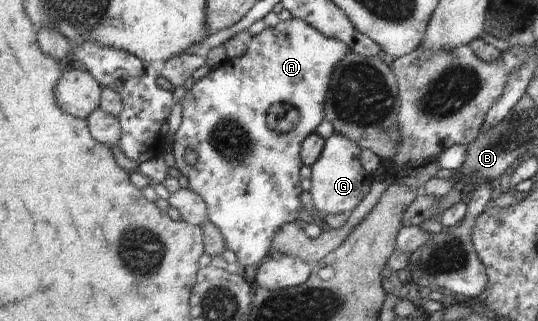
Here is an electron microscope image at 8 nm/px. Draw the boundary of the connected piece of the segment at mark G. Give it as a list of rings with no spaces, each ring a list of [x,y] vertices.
[[[335,133],[325,140],[325,146],[318,161],[312,168],[312,208],[314,221],[321,223],[328,216],[351,213],[370,192],[374,175],[369,175],[360,163],[361,149],[346,136]]]

